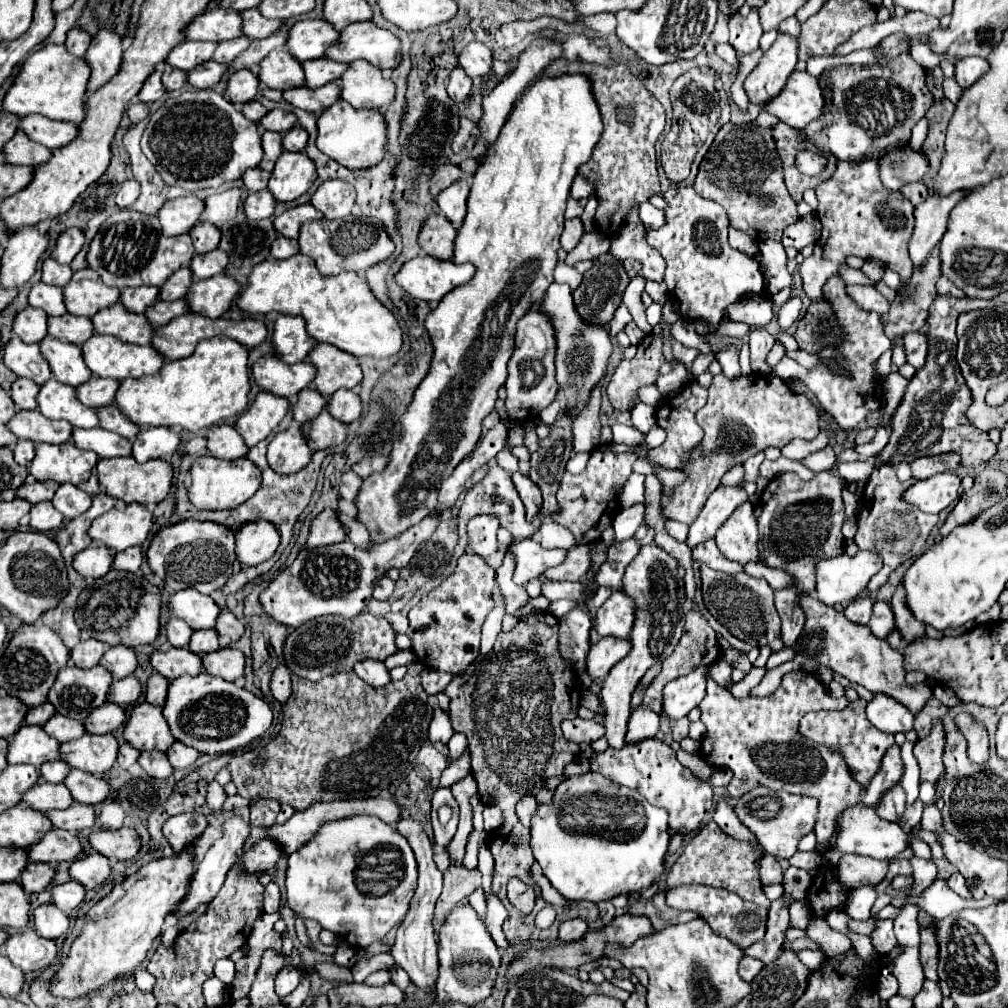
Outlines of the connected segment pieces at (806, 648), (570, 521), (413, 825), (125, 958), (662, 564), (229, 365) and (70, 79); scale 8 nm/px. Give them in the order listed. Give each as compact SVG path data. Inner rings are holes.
M810 594L800 598L800 606L806 614L806 628L802 632L802 638L798 638L796 658L792 662L786 662L786 664L780 664L778 668L768 670L766 676L762 678L762 682L756 688L752 688L750 694L756 694L756 696L772 694L778 688L778 682L786 672L792 672L792 670L810 672L810 670L814 670L814 666L826 664L834 672L846 676L850 682L856 682L874 694L886 694L886 696L898 700L912 714L918 714L934 698L934 692L928 684L920 684L920 686L906 684L906 680L904 680L906 672L902 670L902 660L904 660L902 652L892 650L888 642L874 638L874 634L868 626L860 626L860 624L846 620L844 614L836 612L832 606L818 602Z
M600 444L598 448L594 448L584 472L574 476L570 472L564 474L560 490L556 494L560 510L552 516L552 520L566 526L574 534L576 544L598 542L602 538L602 532L610 528L614 522L614 516L618 512L616 490L622 488L628 476L632 474L634 462L636 462L636 454L632 452L616 454L612 452L610 444Z
M406 816L402 818L402 822L398 822L398 832L408 838L408 844L412 846L414 854L416 854L416 862L418 862L418 888L416 894L410 902L410 910L404 918L404 922L398 926L396 932L396 942L390 950L390 954L394 956L396 966L400 966L402 970L408 972L410 980L414 986L418 986L422 992L430 994L438 982L438 974L440 974L440 962L438 962L438 942L436 942L436 930L432 924L434 918L434 902L442 892L442 872L436 868L434 860L432 860L432 844L430 838L426 836L426 832L422 830L422 824L416 822L414 818Z
M192 852L152 860L92 906L82 934L74 940L68 958L56 972L58 982L52 986L52 994L60 998L78 998L114 980L120 972L136 970L146 958L154 938L162 934L164 918L186 896L192 872Z
M646 544L642 546L638 558L626 568L624 574L624 586L626 594L630 594L636 602L636 622L634 630L630 634L632 650L630 654L610 670L610 674L602 682L600 690L600 700L602 700L602 726L604 726L604 738L608 742L608 748L620 750L624 746L624 736L626 736L626 726L628 718L632 712L630 698L632 692L636 690L638 682L642 680L644 672L654 666L656 662L662 662L668 658L682 634L684 628L684 582L678 576L678 562L660 546L656 544Z
M210 338L200 342L190 358L166 362L158 374L122 380L116 406L142 428L182 426L198 432L242 414L248 406L248 394L248 350L232 338Z
M46 44L22 64L20 74L14 80L14 86L8 90L4 98L4 110L18 116L42 114L52 120L66 120L80 124L86 116L86 94L88 94L86 86L90 74L92 68L84 58L70 54L66 46Z

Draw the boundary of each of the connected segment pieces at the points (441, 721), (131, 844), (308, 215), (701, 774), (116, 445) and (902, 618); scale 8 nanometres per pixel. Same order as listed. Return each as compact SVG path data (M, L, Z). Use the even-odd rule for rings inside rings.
M440 708L434 710L434 718L430 722L430 740L432 742L442 742L448 744L448 740L452 738L454 730L452 730L452 722L448 718L448 714Z
M134 828L94 832L90 834L90 844L102 856L112 860L130 860L142 848L142 840Z
M300 204L300 206L290 208L284 214L276 216L274 218L274 228L286 238L298 238L304 222L320 220L320 218L324 218L324 214L320 214L312 204Z
M678 750L678 760L680 760L682 766L686 766L694 774L694 778L698 778L702 782L708 782L710 776L712 776L712 772L714 772L714 768L710 764L706 764L700 756L688 754L684 750Z
M74 428L72 440L80 450L92 450L100 458L118 458L118 456L130 456L132 454L132 442L130 440L126 440L114 432L102 430L102 428L92 428L92 430Z
M902 582L898 584L898 588L892 596L892 610L896 616L896 628L904 636L904 642L912 642L914 638L920 638L924 634L924 624L916 622L914 614L906 606L906 590L904 590Z

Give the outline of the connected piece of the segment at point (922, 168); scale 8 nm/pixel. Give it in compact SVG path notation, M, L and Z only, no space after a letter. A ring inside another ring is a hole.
M902 146L880 158L880 178L902 178L906 182L918 182L928 172L928 162L924 154L912 152L908 146Z

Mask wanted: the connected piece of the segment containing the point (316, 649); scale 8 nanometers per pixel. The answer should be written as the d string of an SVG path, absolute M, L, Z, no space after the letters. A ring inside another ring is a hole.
M362 612L352 620L340 616L320 616L288 634L284 644L284 664L300 678L320 680L336 672L350 672L358 660L384 660L396 652L394 636L396 634L384 616L372 616L368 612Z

